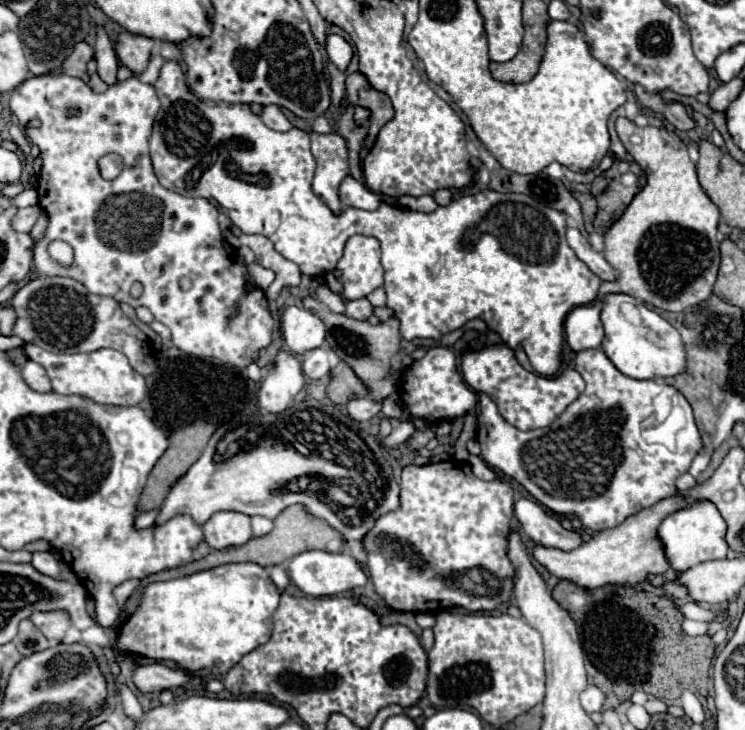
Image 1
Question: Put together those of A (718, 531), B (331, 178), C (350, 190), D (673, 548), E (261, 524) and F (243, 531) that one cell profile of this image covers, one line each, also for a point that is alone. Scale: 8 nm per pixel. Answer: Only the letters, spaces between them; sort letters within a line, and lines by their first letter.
A D
B
C
E
F

